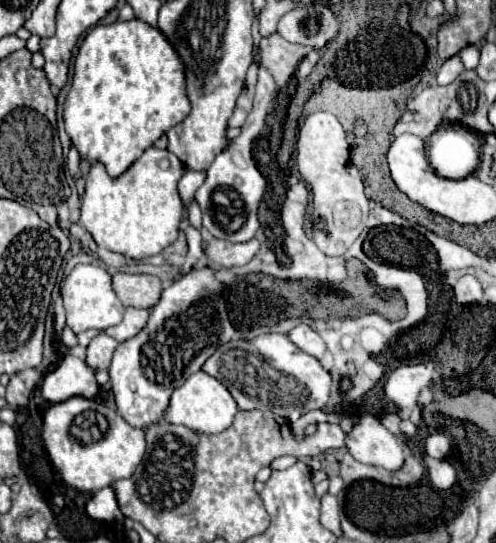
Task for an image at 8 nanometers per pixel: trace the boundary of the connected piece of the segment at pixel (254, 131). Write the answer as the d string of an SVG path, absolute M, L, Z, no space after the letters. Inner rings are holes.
M259 67L259 81L257 81L257 91L255 91L255 101L253 101L253 111L249 113L243 129L241 129L241 135L235 137L217 157L215 161L211 163L211 167L207 169L207 179L205 183L197 189L195 193L195 201L199 203L201 207L201 213L203 217L207 217L207 205L211 201L211 193L217 189L217 187L231 187L235 189L241 197L243 197L243 203L245 203L245 211L247 211L247 219L243 223L243 227L231 235L227 235L225 231L209 231L213 233L217 239L227 239L227 241L235 241L235 243L243 243L243 241L249 241L253 239L255 231L259 229L259 221L257 221L257 207L263 199L263 193L265 193L265 187L267 187L267 181L265 177L259 173L259 168L253 159L253 145L255 141L259 138L259 131L263 129L265 125L265 117L267 117L267 111L273 103L273 97L275 97L275 79L273 75L265 69L265 67Z

